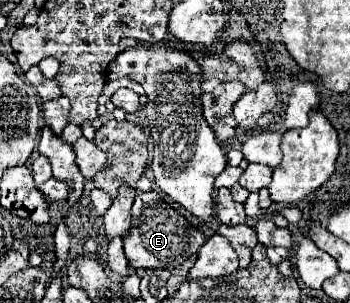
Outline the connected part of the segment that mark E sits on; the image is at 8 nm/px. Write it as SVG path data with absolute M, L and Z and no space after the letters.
M157 191L137 193L131 215L133 221L131 229L123 237L123 249L129 267L133 269L175 269L193 253L197 253L199 247L205 243L205 235L199 229L191 227L191 223L169 203L165 203L161 193Z

